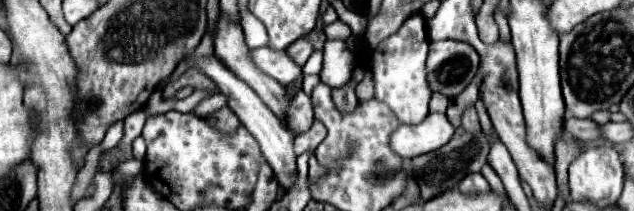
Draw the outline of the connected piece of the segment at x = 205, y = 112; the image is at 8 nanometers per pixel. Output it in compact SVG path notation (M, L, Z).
M218 93L218 95L212 95L212 97L204 99L204 101L196 107L196 115L200 115L200 117L208 117L210 113L222 109L224 105L226 105L226 99L224 99L220 93Z

